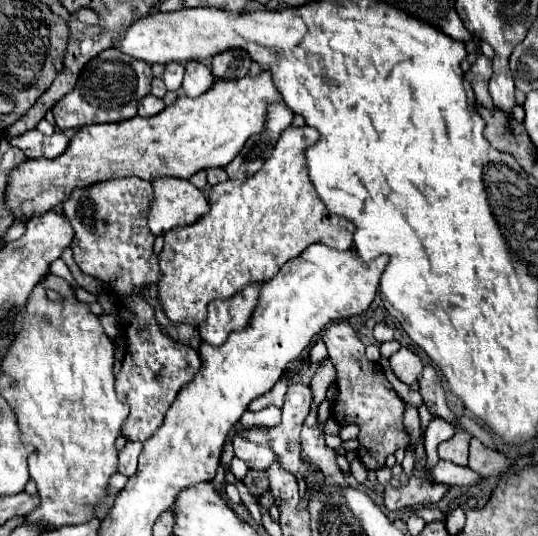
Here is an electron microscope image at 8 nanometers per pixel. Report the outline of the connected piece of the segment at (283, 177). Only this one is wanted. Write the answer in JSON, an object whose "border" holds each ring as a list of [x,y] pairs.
{"border":[[[288,126],[274,148],[274,154],[254,176],[246,180],[226,180],[222,184],[212,186],[212,192],[208,196],[210,212],[196,224],[176,228],[164,236],[164,250],[158,256],[162,272],[162,278],[158,280],[158,300],[162,304],[164,314],[174,324],[182,322],[198,326],[202,320],[206,320],[206,308],[212,300],[226,300],[242,292],[242,288],[248,284],[270,280],[280,266],[302,254],[310,244],[320,242],[334,250],[352,248],[354,224],[328,212],[328,208],[318,200],[316,190],[308,178],[304,150],[312,146],[318,138],[318,130],[310,126]]]}

